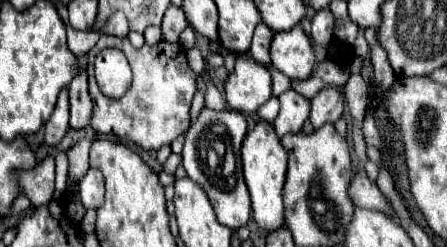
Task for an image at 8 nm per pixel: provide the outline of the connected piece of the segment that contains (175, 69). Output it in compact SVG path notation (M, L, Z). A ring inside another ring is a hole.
M103 34L89 54L87 54L87 74L89 74L89 94L93 100L91 126L97 134L117 136L119 140L137 144L143 150L159 150L163 144L171 144L177 136L181 136L187 130L191 122L191 118L187 120L187 116L189 116L193 94L197 90L197 74L189 68L185 48L179 42L171 44L167 40L161 40L155 46L145 44L143 48L137 50L131 46L127 38ZM121 46L125 46L125 56L133 68L133 84L123 98L113 100L113 98L107 98L97 88L93 62L101 50L105 48L123 50Z

